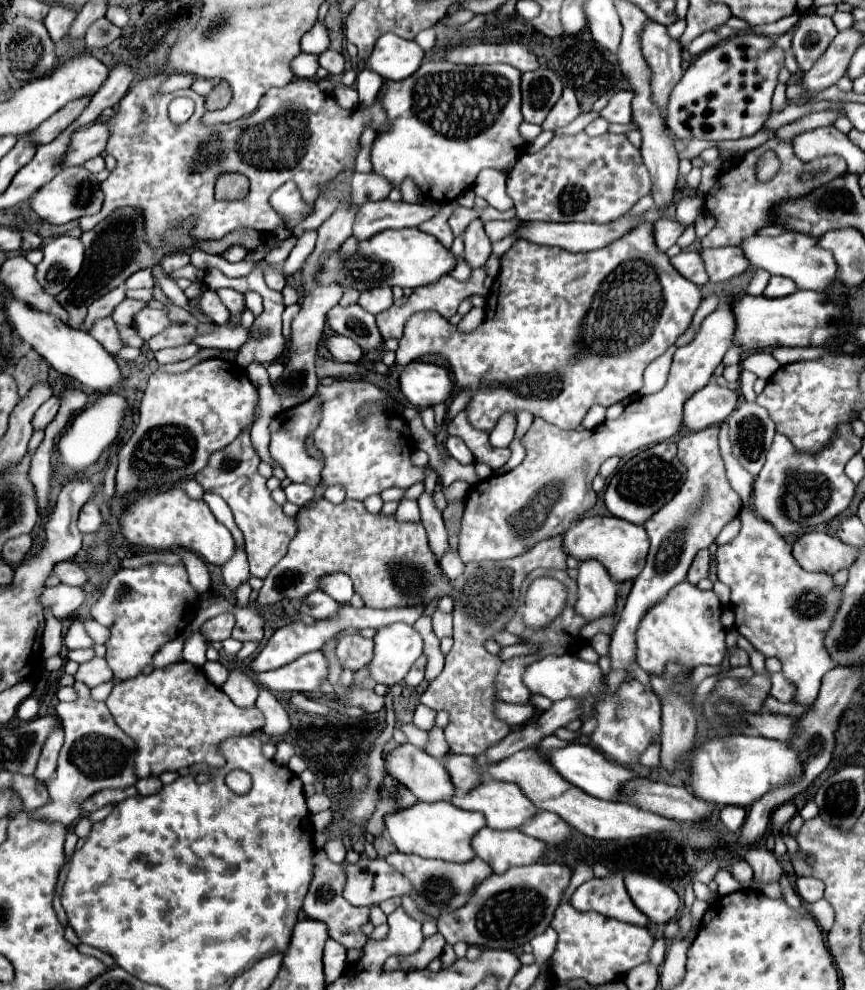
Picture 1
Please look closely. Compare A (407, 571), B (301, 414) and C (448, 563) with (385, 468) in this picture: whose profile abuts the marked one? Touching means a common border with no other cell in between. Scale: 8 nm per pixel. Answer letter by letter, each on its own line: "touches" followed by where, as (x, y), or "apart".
A: touches (354, 499)
B: touches (320, 411)
C: apart

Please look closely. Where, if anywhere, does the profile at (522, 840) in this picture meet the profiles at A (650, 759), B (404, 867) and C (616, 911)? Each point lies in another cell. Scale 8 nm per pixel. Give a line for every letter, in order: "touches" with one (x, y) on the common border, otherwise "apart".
A: apart
B: touches (486, 862)
C: apart

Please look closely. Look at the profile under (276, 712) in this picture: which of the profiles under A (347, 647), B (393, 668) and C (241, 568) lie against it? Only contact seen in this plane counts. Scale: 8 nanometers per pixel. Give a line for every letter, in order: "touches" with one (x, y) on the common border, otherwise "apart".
A: apart
B: apart
C: apart

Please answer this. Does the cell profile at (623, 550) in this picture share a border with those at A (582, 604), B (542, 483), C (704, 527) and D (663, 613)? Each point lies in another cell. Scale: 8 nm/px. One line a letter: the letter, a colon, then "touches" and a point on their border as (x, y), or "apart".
A: touches (603, 565)
B: touches (574, 523)
C: touches (647, 552)
D: apart

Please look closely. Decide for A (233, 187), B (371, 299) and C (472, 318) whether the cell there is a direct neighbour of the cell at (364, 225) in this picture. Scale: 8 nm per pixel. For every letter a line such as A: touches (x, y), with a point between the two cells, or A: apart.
A: apart
B: apart
C: apart

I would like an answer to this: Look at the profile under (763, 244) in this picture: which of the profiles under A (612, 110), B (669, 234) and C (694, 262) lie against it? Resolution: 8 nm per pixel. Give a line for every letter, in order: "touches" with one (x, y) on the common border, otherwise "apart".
A: apart
B: apart
C: apart

